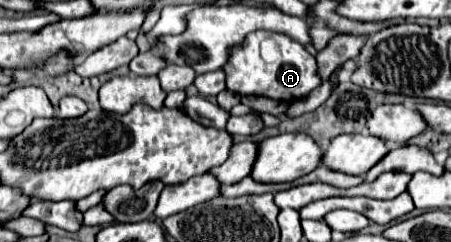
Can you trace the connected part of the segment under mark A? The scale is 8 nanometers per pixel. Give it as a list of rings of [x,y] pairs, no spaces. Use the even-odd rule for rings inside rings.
[[[254,31],[246,37],[242,47],[236,47],[224,65],[226,73],[226,87],[238,95],[260,95],[260,97],[270,97],[278,101],[296,101],[306,97],[312,89],[316,89],[322,79],[316,69],[316,59],[314,55],[294,41],[292,37],[286,37],[282,33],[274,31]],[[266,37],[272,37],[280,45],[280,59],[276,63],[266,63],[260,55],[260,45]]]

